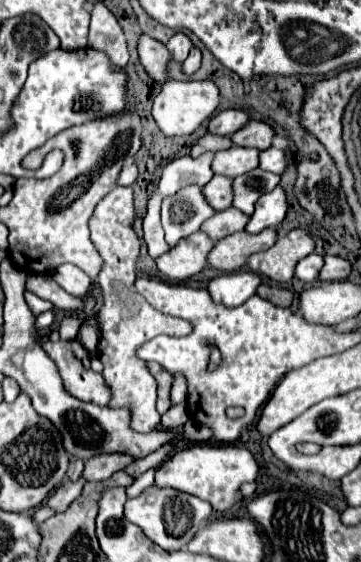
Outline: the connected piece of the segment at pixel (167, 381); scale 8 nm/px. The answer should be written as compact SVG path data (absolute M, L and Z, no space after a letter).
M147 362L147 368L157 380L157 412L163 414L163 412L167 412L171 408L171 404L169 404L169 390L171 390L173 376L167 374L163 370L163 366L159 366L157 362Z

